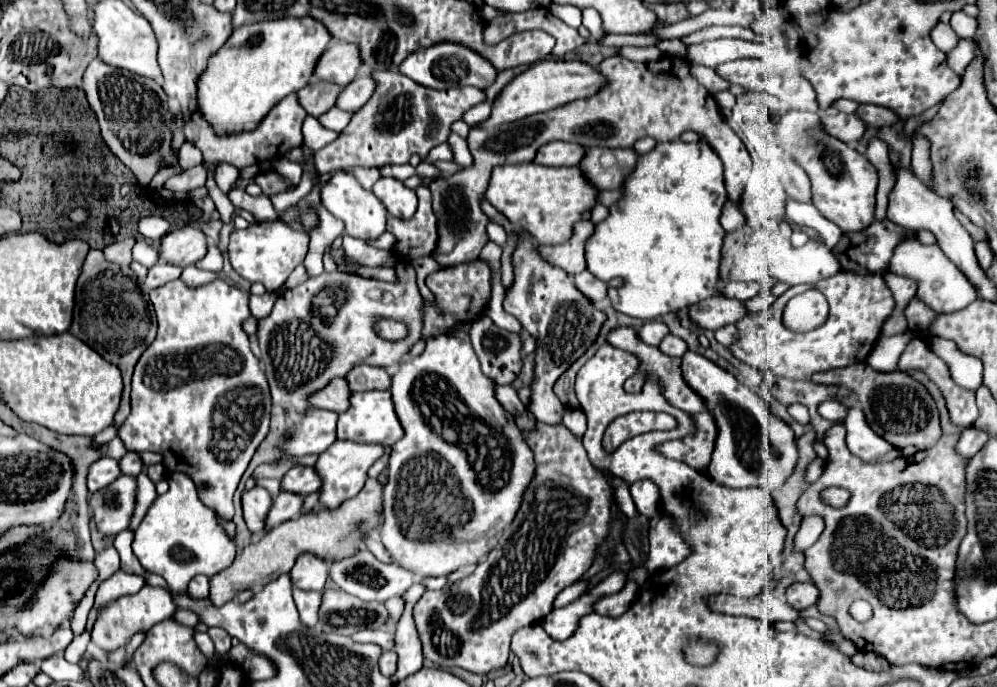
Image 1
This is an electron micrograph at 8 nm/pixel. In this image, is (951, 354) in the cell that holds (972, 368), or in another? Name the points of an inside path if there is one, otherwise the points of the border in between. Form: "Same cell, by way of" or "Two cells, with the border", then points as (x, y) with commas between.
Same cell, by way of (962, 365)

